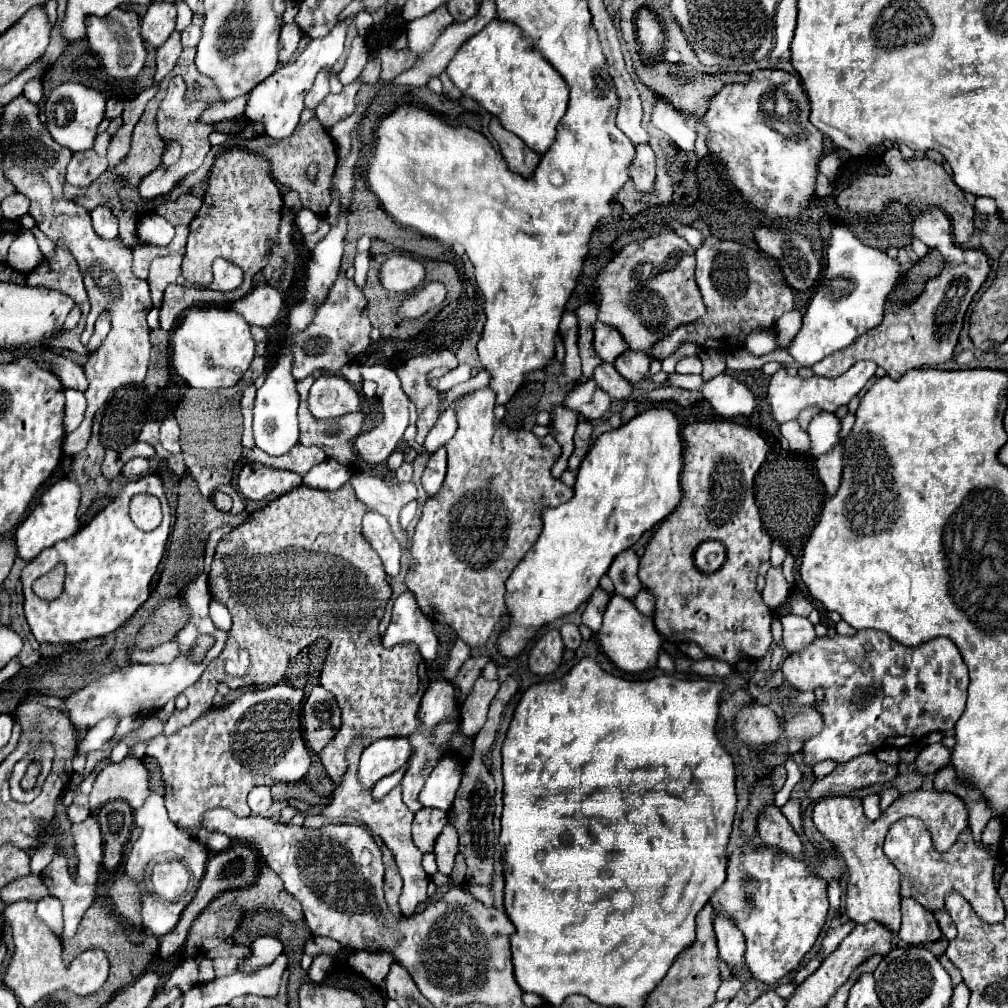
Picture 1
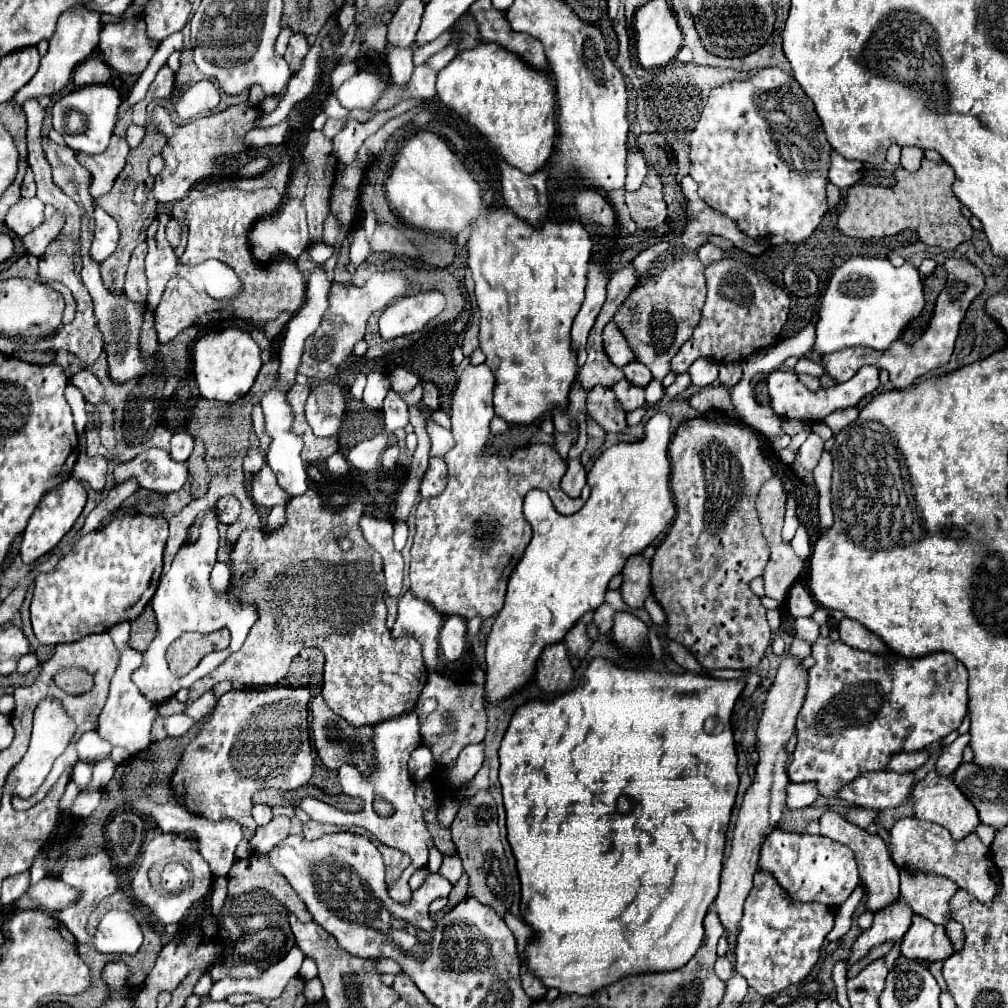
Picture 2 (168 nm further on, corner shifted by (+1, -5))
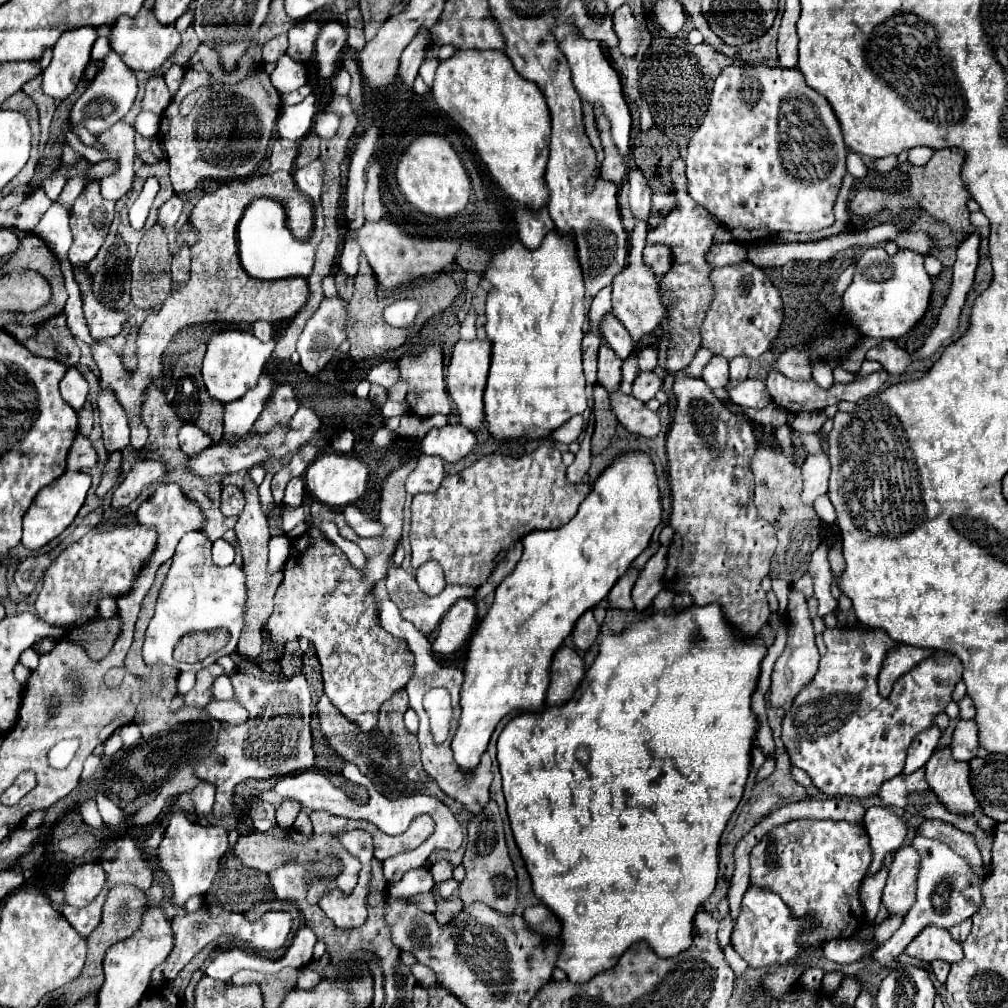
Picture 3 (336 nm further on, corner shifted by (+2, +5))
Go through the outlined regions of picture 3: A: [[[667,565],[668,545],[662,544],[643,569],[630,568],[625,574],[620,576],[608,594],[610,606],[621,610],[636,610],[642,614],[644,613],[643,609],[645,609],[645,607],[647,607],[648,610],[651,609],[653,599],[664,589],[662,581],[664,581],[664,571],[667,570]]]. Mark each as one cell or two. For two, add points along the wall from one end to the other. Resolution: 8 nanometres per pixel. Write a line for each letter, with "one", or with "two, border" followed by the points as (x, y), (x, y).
A: two, border (642, 569), (631, 590), (634, 609)

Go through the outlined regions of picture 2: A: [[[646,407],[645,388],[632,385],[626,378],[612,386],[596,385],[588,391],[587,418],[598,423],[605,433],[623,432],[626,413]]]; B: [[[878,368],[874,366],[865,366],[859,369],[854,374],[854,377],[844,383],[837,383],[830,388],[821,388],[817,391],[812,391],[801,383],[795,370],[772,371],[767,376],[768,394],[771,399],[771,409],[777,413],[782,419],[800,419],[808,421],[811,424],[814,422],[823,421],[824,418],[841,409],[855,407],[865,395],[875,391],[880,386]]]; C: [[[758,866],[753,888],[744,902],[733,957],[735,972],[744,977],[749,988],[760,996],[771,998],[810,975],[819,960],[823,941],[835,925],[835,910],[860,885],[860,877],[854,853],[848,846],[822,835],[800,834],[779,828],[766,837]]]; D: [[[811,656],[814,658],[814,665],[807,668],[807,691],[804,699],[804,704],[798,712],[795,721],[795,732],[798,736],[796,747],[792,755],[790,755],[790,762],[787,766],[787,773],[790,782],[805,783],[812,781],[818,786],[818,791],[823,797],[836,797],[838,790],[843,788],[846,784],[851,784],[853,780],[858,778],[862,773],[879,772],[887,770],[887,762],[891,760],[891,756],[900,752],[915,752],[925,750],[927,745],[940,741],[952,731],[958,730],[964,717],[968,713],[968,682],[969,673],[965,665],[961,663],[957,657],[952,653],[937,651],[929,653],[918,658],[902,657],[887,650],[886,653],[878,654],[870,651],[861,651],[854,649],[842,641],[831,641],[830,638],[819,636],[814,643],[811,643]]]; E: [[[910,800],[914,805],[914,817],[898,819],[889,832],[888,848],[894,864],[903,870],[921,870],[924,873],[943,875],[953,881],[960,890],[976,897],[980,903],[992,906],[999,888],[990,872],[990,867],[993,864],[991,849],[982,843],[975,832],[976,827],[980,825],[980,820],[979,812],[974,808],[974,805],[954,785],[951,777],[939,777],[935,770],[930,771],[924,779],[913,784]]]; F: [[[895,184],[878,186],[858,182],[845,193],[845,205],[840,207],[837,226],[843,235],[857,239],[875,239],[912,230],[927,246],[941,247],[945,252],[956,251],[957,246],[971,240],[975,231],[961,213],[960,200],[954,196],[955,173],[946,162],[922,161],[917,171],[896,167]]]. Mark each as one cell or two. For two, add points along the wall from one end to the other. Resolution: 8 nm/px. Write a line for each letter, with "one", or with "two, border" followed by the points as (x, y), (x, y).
A: two, border (611, 387), (615, 398), (627, 411)
B: one
C: two, border (759, 869), (762, 868), (767, 871), (794, 900), (817, 901), (834, 910)
D: one
E: two, border (914, 817), (936, 822), (943, 826), (956, 840), (969, 832), (974, 832)
F: one

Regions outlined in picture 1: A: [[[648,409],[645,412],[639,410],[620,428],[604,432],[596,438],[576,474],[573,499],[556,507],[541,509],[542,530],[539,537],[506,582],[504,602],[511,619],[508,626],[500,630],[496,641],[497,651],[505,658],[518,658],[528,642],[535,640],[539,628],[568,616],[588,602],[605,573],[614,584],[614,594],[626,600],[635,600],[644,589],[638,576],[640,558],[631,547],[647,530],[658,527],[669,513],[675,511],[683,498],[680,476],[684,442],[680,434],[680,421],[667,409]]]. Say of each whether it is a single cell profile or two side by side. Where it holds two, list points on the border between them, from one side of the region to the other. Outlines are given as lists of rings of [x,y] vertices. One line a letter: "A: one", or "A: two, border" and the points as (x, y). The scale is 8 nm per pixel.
A: two, border (630, 548), (628, 547), (621, 551), (612, 560), (606, 572)

